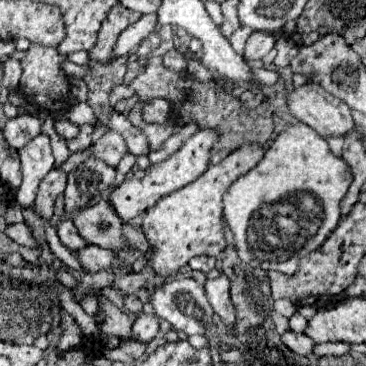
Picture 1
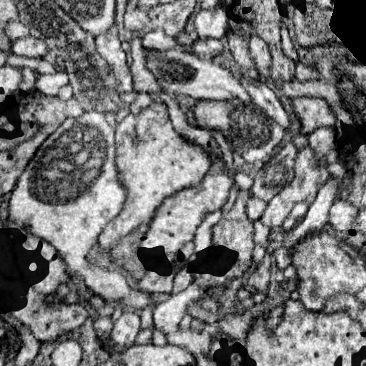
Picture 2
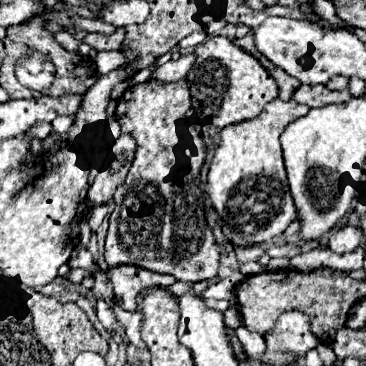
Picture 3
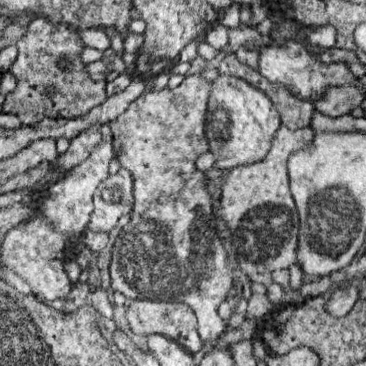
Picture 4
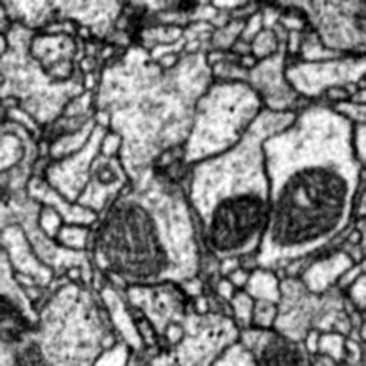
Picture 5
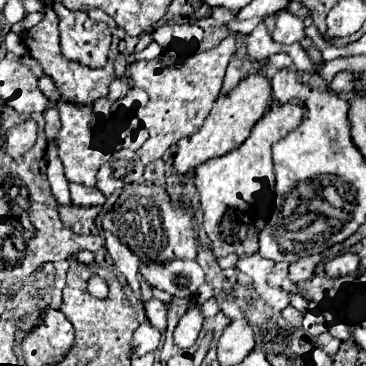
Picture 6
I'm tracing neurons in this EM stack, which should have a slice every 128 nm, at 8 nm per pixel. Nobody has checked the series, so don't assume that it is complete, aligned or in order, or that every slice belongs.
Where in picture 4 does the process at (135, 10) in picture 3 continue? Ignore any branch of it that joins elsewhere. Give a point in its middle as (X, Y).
(135, 42)

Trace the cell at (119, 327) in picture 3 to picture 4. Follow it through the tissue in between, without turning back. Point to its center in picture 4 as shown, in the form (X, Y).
(100, 302)

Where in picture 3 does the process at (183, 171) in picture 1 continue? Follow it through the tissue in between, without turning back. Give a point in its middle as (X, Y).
(229, 86)

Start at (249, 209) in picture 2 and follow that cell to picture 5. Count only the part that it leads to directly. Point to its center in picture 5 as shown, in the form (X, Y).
(111, 145)

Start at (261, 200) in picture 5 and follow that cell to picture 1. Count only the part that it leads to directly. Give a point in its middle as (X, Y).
(189, 223)

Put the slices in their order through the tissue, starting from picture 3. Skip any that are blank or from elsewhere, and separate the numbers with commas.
3, 4, 5, 6, 2, 1

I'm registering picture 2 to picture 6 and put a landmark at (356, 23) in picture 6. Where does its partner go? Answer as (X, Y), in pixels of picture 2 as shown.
(59, 350)

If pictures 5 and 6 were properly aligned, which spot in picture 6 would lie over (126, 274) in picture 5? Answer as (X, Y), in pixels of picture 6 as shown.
(143, 260)

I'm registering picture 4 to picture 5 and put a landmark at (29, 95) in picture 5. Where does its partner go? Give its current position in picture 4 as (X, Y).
(44, 111)

